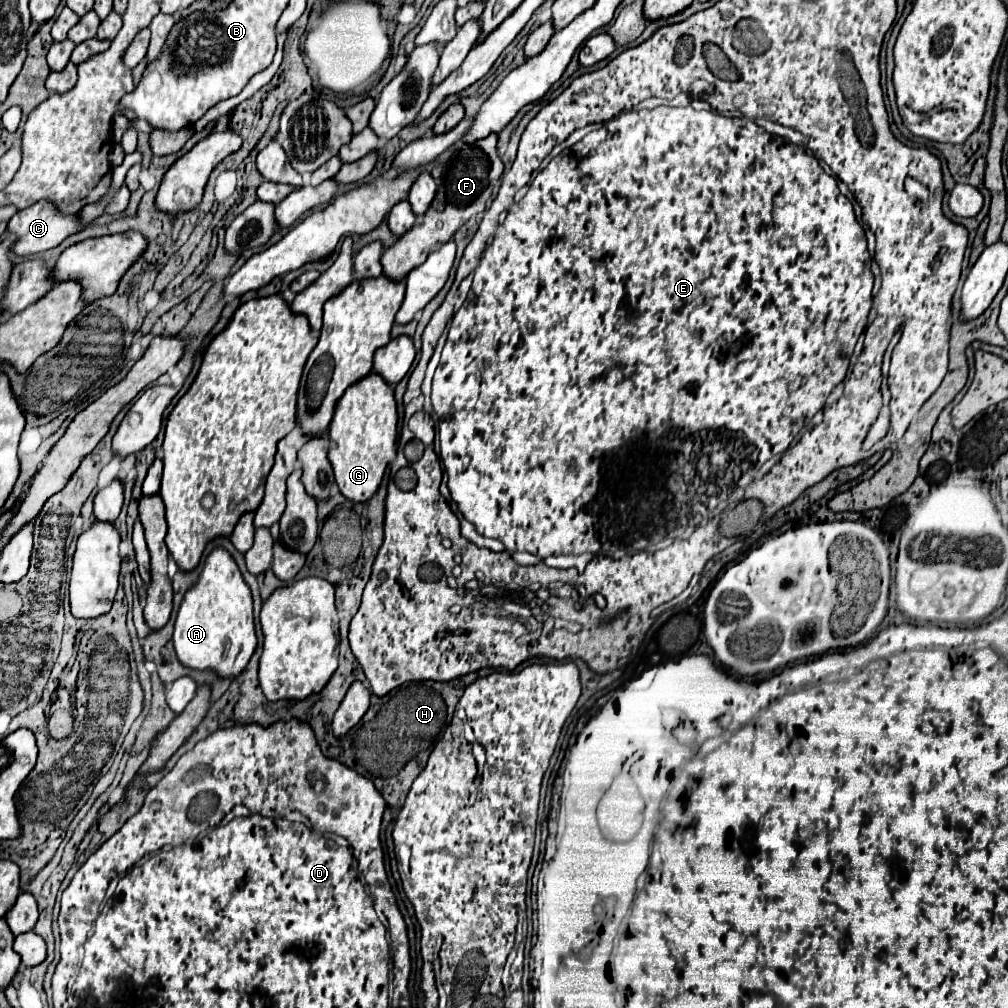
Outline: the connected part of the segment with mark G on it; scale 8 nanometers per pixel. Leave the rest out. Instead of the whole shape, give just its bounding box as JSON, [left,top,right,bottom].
[328,372,398,502]

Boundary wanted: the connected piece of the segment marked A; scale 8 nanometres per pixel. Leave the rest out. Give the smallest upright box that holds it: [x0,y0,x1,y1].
[174,548,256,680]

